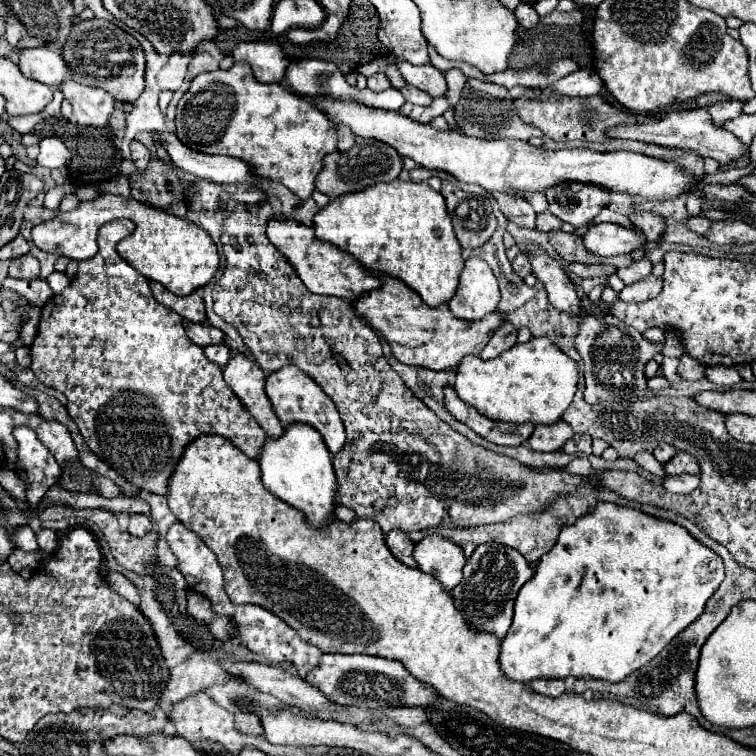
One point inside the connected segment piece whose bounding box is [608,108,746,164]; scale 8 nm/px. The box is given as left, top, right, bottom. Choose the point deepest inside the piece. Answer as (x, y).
(694, 130)

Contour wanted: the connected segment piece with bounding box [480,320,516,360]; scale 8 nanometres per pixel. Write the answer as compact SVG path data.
M504 320L504 322L502 322L502 326L500 326L500 328L494 332L494 336L490 338L488 346L482 350L480 358L490 360L490 358L494 358L494 356L502 354L504 350L512 348L514 344L516 344L516 328L514 328L508 320Z

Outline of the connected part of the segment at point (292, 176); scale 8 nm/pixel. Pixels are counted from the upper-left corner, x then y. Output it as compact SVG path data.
M236 62L230 70L218 68L214 72L204 72L192 80L188 92L178 102L176 136L180 136L180 140L196 152L240 158L252 164L260 176L284 184L300 198L308 198L312 194L314 178L322 168L324 156L334 152L338 144L336 130L322 110L310 104L310 100L296 96L282 84L258 82L246 62Z

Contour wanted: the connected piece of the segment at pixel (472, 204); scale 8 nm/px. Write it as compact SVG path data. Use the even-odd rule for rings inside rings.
M448 180L442 182L442 196L446 198L446 206L448 206L448 214L452 218L454 224L454 232L456 238L460 242L462 248L480 248L484 242L488 242L488 238L494 234L496 230L496 216L492 214L492 206L488 196L480 196L480 194L470 194L460 190L458 186L450 184Z

